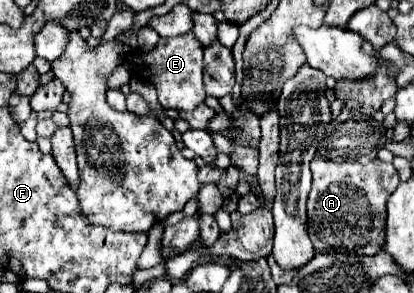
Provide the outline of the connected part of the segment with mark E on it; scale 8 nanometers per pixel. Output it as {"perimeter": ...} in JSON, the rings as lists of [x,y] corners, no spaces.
{"perimeter":[[[193,33],[171,37],[171,39],[159,39],[157,47],[153,51],[133,53],[129,55],[119,67],[115,67],[115,73],[107,77],[107,89],[121,89],[121,85],[129,83],[131,77],[147,79],[159,93],[159,103],[163,109],[185,109],[193,111],[199,103],[205,101],[205,89],[203,89],[203,47],[195,39]]]}

